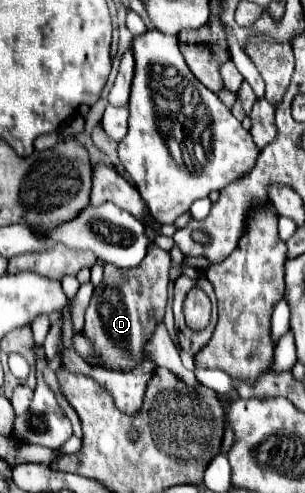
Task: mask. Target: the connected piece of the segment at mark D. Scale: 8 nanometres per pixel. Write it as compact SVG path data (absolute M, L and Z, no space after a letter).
M155 243L149 245L145 259L133 269L117 269L105 265L105 277L93 293L83 327L83 335L89 339L93 351L99 355L101 367L115 371L133 371L133 367L139 365L145 345L155 333L155 327L163 321L169 269L169 251L157 247Z

